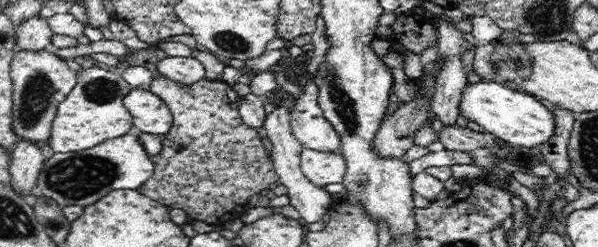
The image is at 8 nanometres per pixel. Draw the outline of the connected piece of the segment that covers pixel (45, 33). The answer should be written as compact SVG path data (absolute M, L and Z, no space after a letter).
M39 16L28 18L16 27L17 50L44 50L52 49L51 36L53 31L45 18Z

